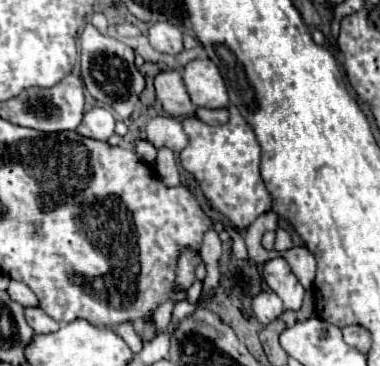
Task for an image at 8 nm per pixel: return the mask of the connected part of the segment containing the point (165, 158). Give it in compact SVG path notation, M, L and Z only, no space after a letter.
M158 149L158 159L156 159L156 173L160 175L160 179L164 179L164 183L168 185L178 185L180 183L180 175L178 175L178 165L174 159L174 153L170 149Z

